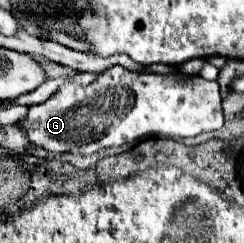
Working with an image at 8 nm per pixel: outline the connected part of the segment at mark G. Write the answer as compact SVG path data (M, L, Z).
M111 66L87 88L65 84L47 102L29 106L29 114L19 126L27 132L31 144L49 152L93 154L101 148L121 146L145 136L191 138L201 132L219 130L223 128L223 108L219 84L201 76L181 72L147 74Z

